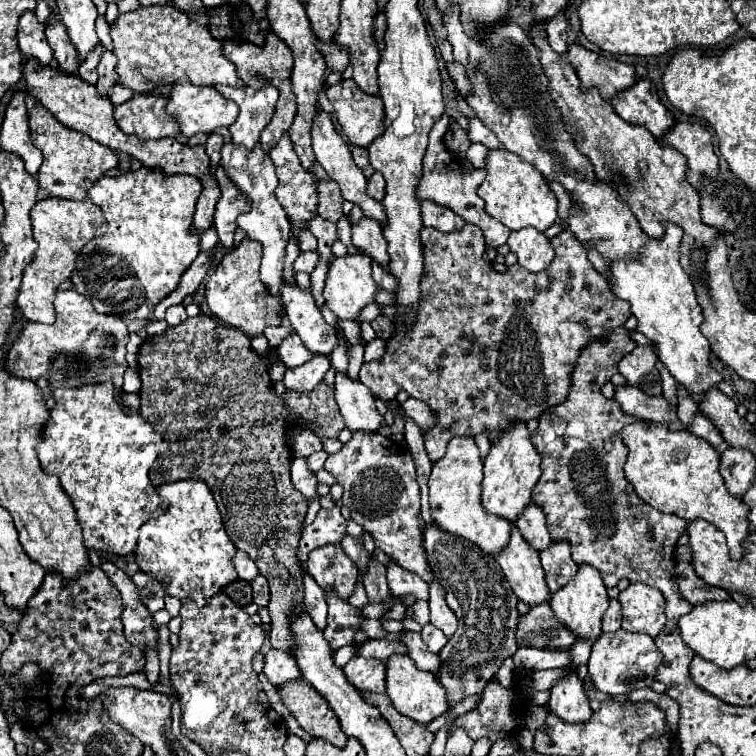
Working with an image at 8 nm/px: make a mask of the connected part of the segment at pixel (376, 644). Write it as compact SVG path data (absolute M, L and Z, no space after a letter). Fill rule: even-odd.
M367 639L365 643L357 645L357 655L361 657L373 657L385 661L393 653L405 653L405 647L399 641L387 641L387 639Z

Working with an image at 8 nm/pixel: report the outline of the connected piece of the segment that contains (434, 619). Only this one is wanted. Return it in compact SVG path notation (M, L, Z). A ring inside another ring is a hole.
M437 579L429 581L429 609L431 609L431 625L441 629L447 637L451 637L457 629L457 617L445 601L445 589Z

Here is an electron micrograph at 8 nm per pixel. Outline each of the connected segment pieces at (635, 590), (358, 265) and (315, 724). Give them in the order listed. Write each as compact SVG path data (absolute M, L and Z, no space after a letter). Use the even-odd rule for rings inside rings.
M631 583L619 595L623 609L623 629L629 633L645 633L655 637L665 625L665 597L659 589Z
M357 253L357 255L341 255L335 257L329 265L329 273L325 279L325 289L323 289L323 297L327 307L339 317L339 319L357 319L359 309L365 307L367 303L375 301L375 291L377 291L377 283L371 277L371 261L367 255Z
M293 679L277 687L277 691L283 705L291 711L303 731L311 737L325 739L335 747L345 745L347 737L341 731L337 715L329 709L329 705L325 705L325 699L311 685L307 685L307 681Z

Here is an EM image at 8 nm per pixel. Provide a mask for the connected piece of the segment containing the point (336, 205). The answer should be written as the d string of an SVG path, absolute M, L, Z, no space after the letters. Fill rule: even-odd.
M319 181L317 191L319 191L317 215L337 223L343 217L343 197L341 197L339 185L337 183L329 183L329 181Z

